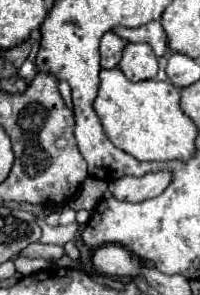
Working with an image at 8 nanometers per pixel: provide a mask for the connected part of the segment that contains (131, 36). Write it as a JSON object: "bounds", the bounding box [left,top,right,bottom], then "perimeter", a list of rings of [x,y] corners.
{"bounds":[113,22,167,56],"perimeter":[[[149,22],[149,24],[139,26],[139,28],[117,26],[117,28],[113,28],[113,32],[119,38],[123,38],[125,42],[145,42],[145,44],[149,44],[157,56],[163,56],[167,52],[167,38],[165,38],[165,32],[163,32],[159,22]]]}

